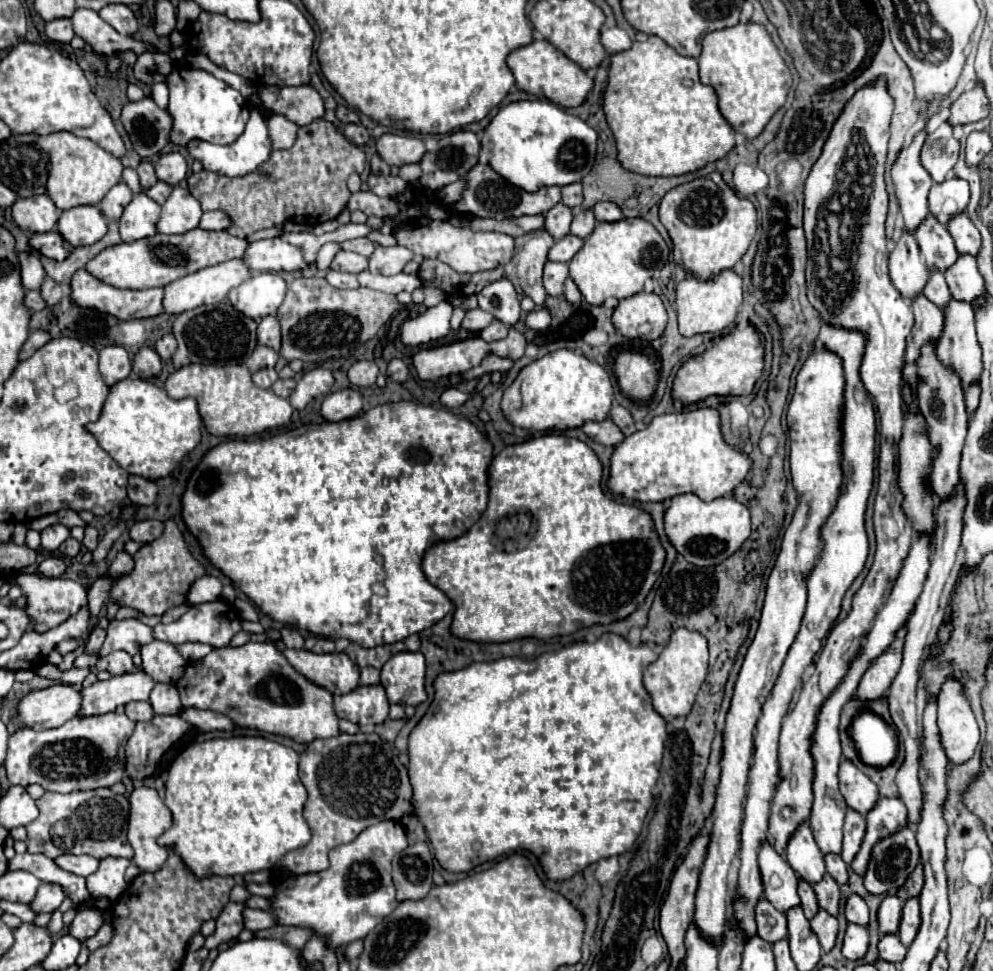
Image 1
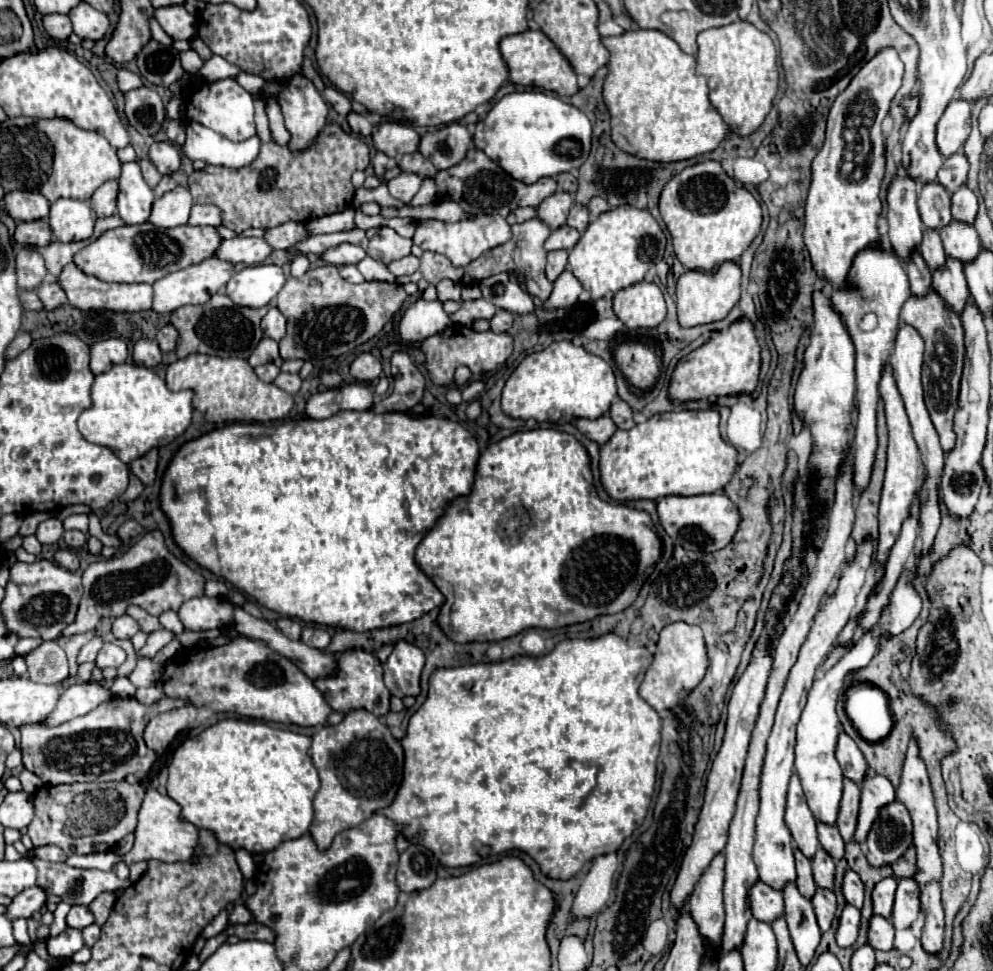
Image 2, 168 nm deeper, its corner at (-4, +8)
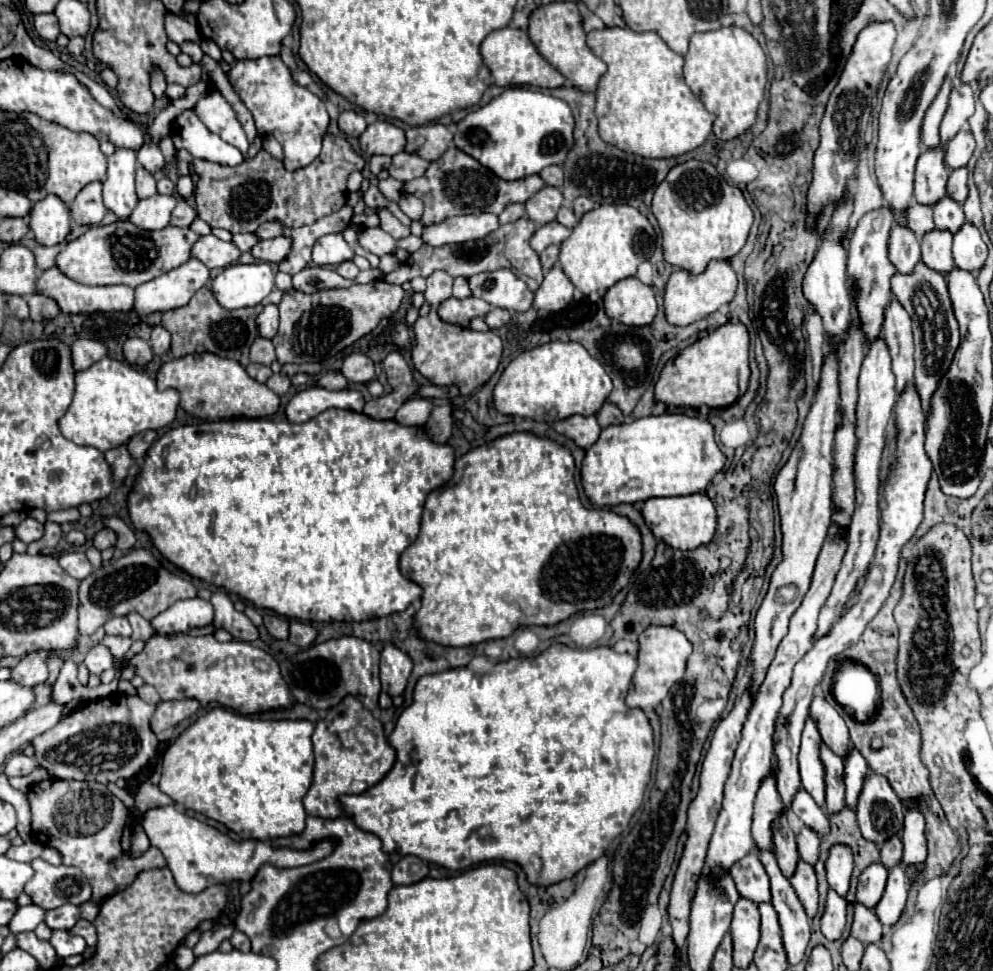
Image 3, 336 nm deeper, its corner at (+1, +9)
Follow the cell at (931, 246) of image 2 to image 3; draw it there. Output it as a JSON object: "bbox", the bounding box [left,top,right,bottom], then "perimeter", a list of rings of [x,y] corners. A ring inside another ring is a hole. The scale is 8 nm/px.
{"bbox":[907,204,935,236],"perimeter":[[[913,204],[907,210],[907,226],[915,232],[915,236],[929,234],[935,228],[935,224],[933,224],[933,210],[929,206]]]}

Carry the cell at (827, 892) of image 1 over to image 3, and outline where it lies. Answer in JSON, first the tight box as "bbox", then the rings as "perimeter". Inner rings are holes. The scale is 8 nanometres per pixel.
{"bbox":[797,828,819,866],"perimeter":[[[803,828],[797,834],[797,848],[799,848],[799,856],[803,862],[807,862],[809,866],[815,866],[819,860],[819,836],[811,830],[811,828]]]}

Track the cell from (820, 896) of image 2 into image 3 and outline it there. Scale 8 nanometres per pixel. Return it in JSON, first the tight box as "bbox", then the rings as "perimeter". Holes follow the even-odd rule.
{"bbox":[791,862,819,918],"perimeter":[[[799,862],[797,866],[797,872],[793,874],[793,880],[791,880],[805,912],[809,918],[815,918],[817,916],[817,910],[819,910],[819,890],[817,890],[817,878],[815,878],[815,870],[809,868],[809,864],[805,862]]]}

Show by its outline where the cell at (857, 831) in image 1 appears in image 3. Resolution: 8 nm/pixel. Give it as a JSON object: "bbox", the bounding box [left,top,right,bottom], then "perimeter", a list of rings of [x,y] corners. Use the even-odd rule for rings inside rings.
{"bbox":[821,744,845,814],"perimeter":[[[821,744],[821,762],[825,764],[825,786],[827,786],[827,814],[837,814],[845,808],[845,782],[843,782],[843,760],[835,756],[825,744]]]}

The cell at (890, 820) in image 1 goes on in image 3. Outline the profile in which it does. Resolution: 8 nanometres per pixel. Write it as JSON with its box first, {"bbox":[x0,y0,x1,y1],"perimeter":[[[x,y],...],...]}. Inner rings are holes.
{"bbox":[843,748,869,810],"perimeter":[[[851,748],[849,756],[845,758],[845,776],[843,776],[843,782],[847,788],[845,802],[847,802],[849,810],[857,808],[857,802],[859,802],[867,776],[869,776],[869,766],[865,764],[865,758],[855,748]]]}

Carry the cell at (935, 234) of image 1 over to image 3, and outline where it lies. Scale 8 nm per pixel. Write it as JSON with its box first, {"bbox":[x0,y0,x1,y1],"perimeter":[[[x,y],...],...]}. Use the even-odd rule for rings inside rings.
{"bbox":[915,146,949,206],"perimeter":[[[941,146],[925,150],[917,160],[915,170],[915,202],[923,206],[935,206],[945,198],[945,184],[949,170],[943,164]]]}

